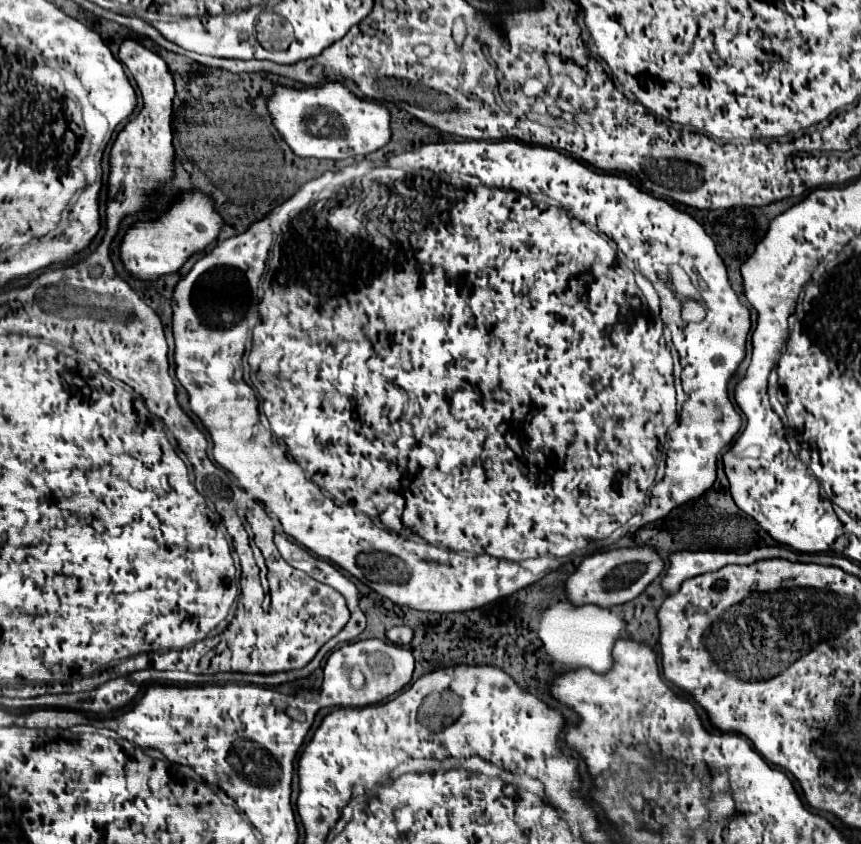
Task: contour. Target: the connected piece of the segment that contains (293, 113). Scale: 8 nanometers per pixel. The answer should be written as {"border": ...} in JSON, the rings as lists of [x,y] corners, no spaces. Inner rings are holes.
{"border":[[[326,82],[308,88],[276,84],[266,100],[266,108],[280,138],[300,158],[344,160],[366,156],[384,148],[392,136],[390,110],[384,104],[358,98],[342,82]]]}

